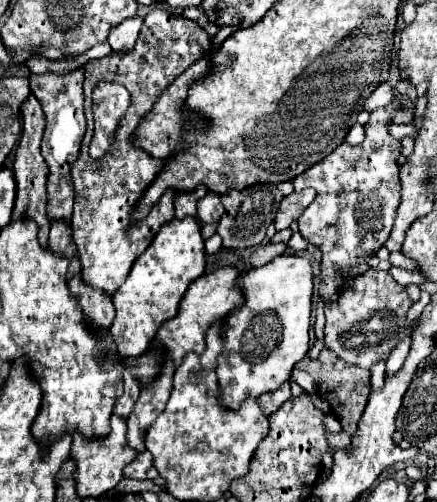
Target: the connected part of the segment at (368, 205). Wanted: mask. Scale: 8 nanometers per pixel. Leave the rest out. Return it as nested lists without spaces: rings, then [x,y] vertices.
[[[395,97],[387,107],[373,111],[365,125],[363,145],[351,147],[343,143],[331,157],[319,161],[293,179],[295,191],[313,187],[317,191],[315,201],[299,217],[299,233],[313,245],[321,249],[323,271],[319,293],[329,303],[335,293],[341,291],[345,277],[335,277],[333,267],[349,267],[365,263],[367,255],[373,255],[387,241],[397,207],[401,203],[399,195],[399,165],[401,139],[389,135],[389,125],[393,113],[403,107],[401,99]]]

